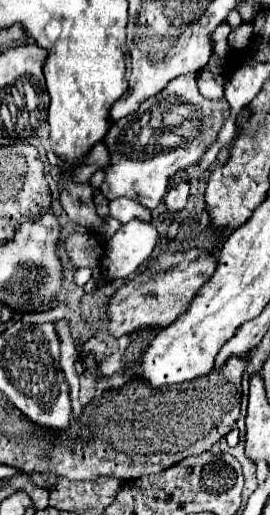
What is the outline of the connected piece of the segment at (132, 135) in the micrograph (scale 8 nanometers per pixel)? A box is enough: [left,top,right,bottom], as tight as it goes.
[101,72,229,210]

